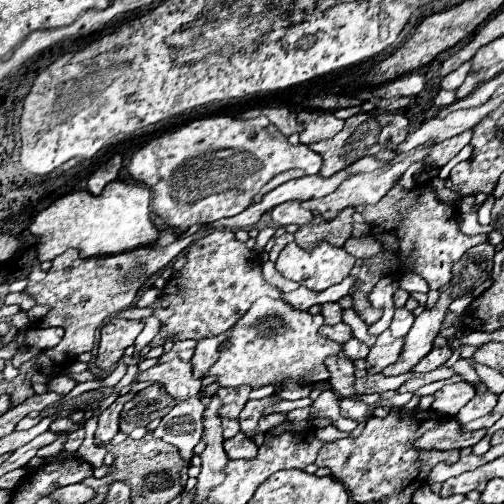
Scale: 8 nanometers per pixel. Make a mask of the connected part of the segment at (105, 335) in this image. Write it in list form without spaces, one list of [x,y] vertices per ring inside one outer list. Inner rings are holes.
[[[113,318],[107,324],[103,324],[95,364],[99,368],[111,368],[113,364],[117,364],[117,360],[125,354],[125,348],[135,342],[141,330],[143,324],[137,320]]]

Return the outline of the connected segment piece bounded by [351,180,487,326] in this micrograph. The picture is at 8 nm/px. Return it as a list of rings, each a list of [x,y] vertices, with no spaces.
[[[397,180],[397,184],[387,192],[387,196],[381,198],[381,200],[379,200],[377,204],[373,204],[373,206],[365,206],[365,210],[361,212],[361,216],[363,216],[363,220],[365,220],[365,224],[371,226],[371,232],[369,232],[369,234],[371,234],[375,240],[381,240],[385,250],[392,252],[381,252],[381,260],[388,258],[387,256],[383,256],[383,254],[389,254],[390,259],[393,257],[397,259],[397,261],[388,261],[393,264],[390,268],[371,273],[369,265],[374,262],[381,262],[374,261],[379,260],[379,254],[377,254],[377,256],[373,256],[370,260],[365,260],[363,266],[361,266],[361,270],[359,270],[359,274],[357,274],[357,280],[361,280],[361,284],[357,284],[357,288],[353,288],[353,292],[351,292],[353,310],[363,318],[363,322],[365,322],[367,326],[375,324],[375,322],[381,318],[381,314],[383,314],[381,308],[373,308],[373,306],[369,304],[369,294],[371,294],[371,290],[375,288],[375,284],[377,284],[383,276],[412,271],[415,274],[419,274],[423,280],[427,280],[427,284],[429,284],[431,290],[439,290],[443,284],[447,284],[447,282],[451,280],[451,266],[453,266],[471,246],[477,246],[477,244],[481,244],[481,242],[487,240],[485,234],[477,234],[477,236],[467,236],[467,234],[463,234],[463,232],[459,230],[459,220],[457,220],[457,218],[459,218],[459,210],[457,210],[457,206],[455,206],[455,204],[445,204],[445,202],[441,202],[441,200],[437,198],[435,188],[433,188],[431,184],[425,184],[425,186],[421,186],[421,188],[413,188],[413,192],[409,192],[409,190],[403,192],[401,182]]]

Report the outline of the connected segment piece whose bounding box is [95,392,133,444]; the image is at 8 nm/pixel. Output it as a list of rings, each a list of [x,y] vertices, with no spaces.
[[[133,392],[119,396],[101,416],[99,416],[99,426],[95,432],[95,442],[109,442],[117,432],[119,432],[119,412],[123,408],[123,404],[127,402],[127,398],[133,398]]]

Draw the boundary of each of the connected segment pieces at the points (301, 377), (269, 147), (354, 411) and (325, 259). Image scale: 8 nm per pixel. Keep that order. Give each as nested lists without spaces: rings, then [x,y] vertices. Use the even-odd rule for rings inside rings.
[[[259,298],[251,310],[231,328],[231,334],[227,338],[225,348],[219,352],[219,360],[211,366],[209,376],[217,376],[221,386],[251,386],[251,388],[261,388],[265,384],[271,384],[275,388],[285,388],[289,384],[315,384],[323,382],[329,378],[329,370],[325,366],[325,358],[331,354],[341,352],[341,344],[323,338],[317,330],[323,326],[321,314],[309,314],[291,308],[283,300],[271,300],[271,298]]]
[[[207,116],[193,120],[175,132],[157,136],[145,146],[137,148],[127,164],[127,172],[137,184],[143,184],[153,192],[151,210],[163,218],[169,228],[185,232],[189,226],[213,224],[221,218],[243,212],[249,204],[253,204],[253,198],[259,194],[261,186],[265,186],[273,176],[291,168],[301,168],[307,170],[307,174],[317,174],[321,164],[323,162],[319,154],[311,152],[305,144],[291,146],[289,140],[267,118],[239,120],[231,116]]]
[[[343,398],[341,400],[341,416],[349,416],[357,422],[365,422],[373,416],[371,408],[359,400],[353,400],[353,398]]]
[[[291,242],[281,250],[281,254],[275,262],[275,268],[281,276],[285,276],[293,282],[299,282],[301,286],[305,286],[309,290],[325,290],[325,288],[345,280],[345,276],[351,274],[353,266],[355,266],[355,258],[351,254],[347,254],[343,248],[331,246],[329,242],[321,242],[313,250],[301,250],[295,242]]]

